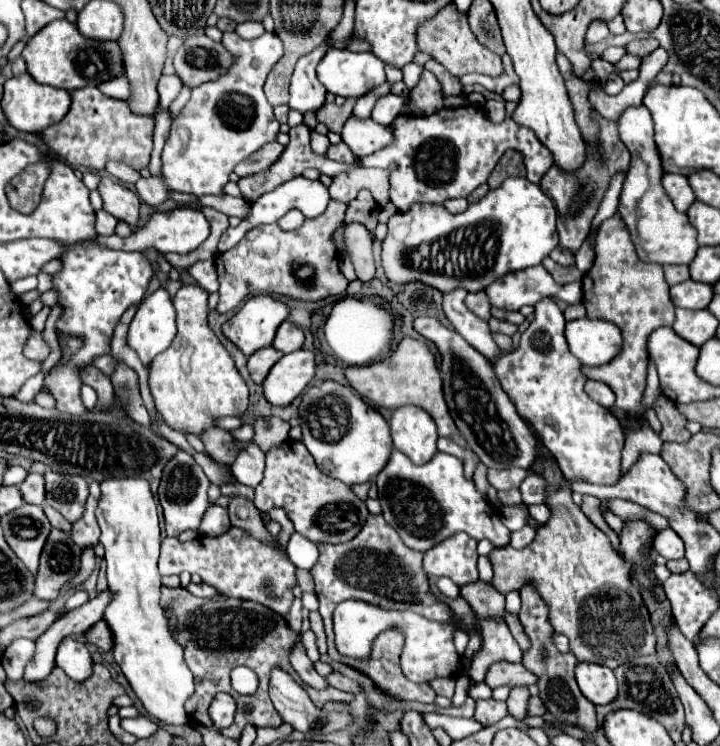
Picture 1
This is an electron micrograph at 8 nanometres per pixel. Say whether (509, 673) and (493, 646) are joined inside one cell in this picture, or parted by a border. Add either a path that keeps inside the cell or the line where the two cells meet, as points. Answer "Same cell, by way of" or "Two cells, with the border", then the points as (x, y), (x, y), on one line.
Two cells, with the border (484, 681), (487, 670), (491, 667), (491, 664), (498, 663), (498, 661), (508, 661), (508, 663), (522, 663)

